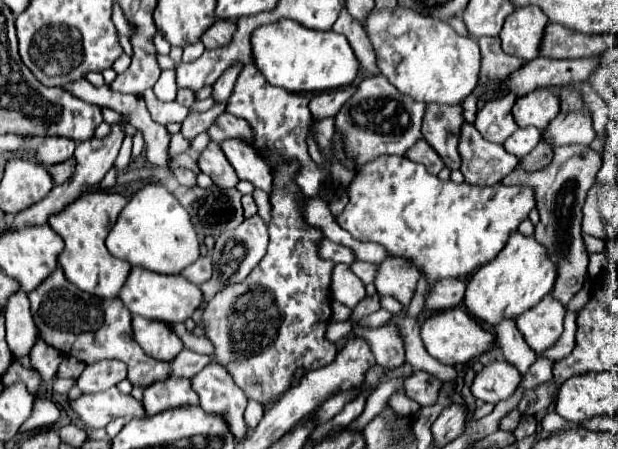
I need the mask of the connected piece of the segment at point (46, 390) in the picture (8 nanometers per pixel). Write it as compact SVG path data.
M37 337L35 345L31 347L29 357L31 357L31 363L35 365L35 369L39 371L39 375L43 377L38 395L48 397L53 384L53 380L51 379L57 373L57 367L63 361L64 355L51 347L51 345L47 345L43 339Z

